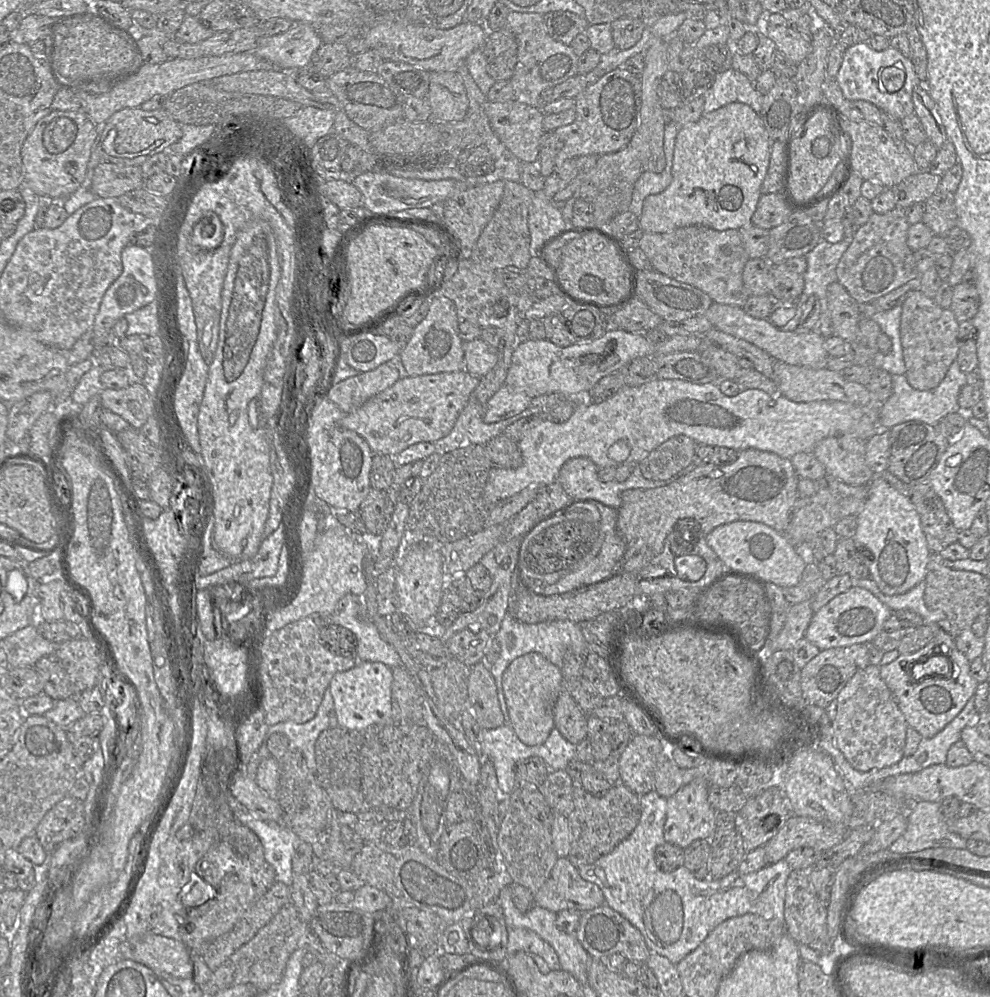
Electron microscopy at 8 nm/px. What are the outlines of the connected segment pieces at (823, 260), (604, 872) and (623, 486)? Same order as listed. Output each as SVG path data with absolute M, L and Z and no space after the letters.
M844 237L839 242L831 243L821 239L805 254L807 268L803 273L804 289L798 297L803 306L811 295L816 295L821 300L822 313L828 311L827 288L837 281L836 267L851 240Z
M655 790L640 795L641 817L631 834L594 863L577 867L584 880L596 884L601 889L605 903L641 932L650 952L664 956L677 964L696 949L715 927L727 919L752 913L765 919L778 919L784 922L786 882L792 871L785 859L748 874L733 871L721 879L699 880L684 865L672 872L663 872L657 867L655 850L665 843L666 799Z
M577 457L568 460L560 469L558 482L561 484L566 493L573 499L576 500L589 500L598 501L606 506L619 509L621 505L621 494L622 492L629 489L654 489L658 487L664 487L679 478L687 475L689 472L696 468L692 462L686 468L672 476L671 478L664 481L652 481L644 478L641 473L640 466L636 466L630 477L624 482L616 482L615 480L610 482L602 482L598 478L598 467L588 458Z

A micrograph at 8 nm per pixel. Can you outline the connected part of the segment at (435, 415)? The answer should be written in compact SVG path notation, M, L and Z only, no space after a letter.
M466 370L407 376L398 379L391 387L371 397L352 413L345 414L339 420L339 426L352 430L363 437L374 454L395 456L407 447L419 442L432 442L447 436L467 404L470 395L479 384L479 378Z

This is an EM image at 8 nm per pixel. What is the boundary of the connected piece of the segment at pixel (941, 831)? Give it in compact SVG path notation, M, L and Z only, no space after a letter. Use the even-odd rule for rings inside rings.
M921 801L908 808L906 831L889 846L894 853L908 854L928 848L966 849L966 840L950 831L940 803Z

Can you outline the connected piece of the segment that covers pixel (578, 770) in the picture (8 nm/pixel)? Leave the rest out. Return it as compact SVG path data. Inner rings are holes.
M573 759L567 765L565 771L570 775L574 787L582 787L593 796L604 796L612 787L604 776L598 772L592 763L584 763Z

